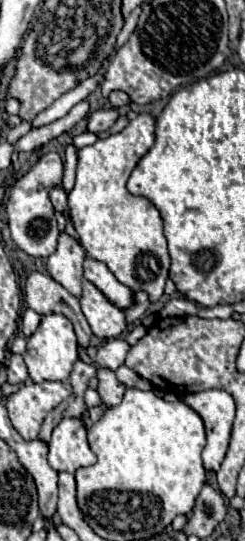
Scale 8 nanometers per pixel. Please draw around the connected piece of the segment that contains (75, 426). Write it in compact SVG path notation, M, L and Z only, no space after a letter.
M62 419L52 431L48 461L52 469L74 473L80 467L94 465L96 455L88 447L86 427L78 419Z

